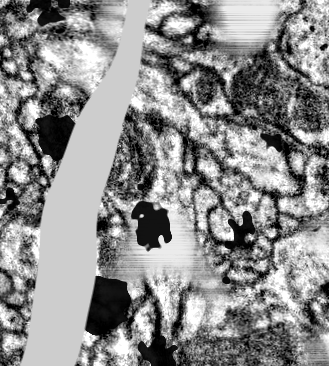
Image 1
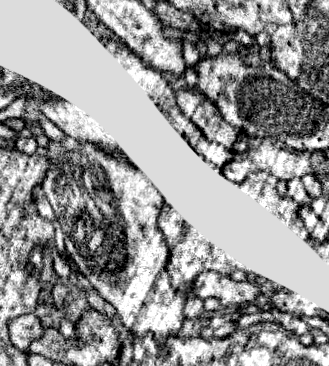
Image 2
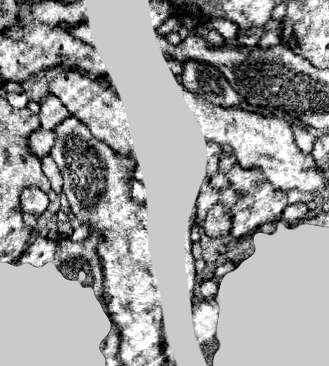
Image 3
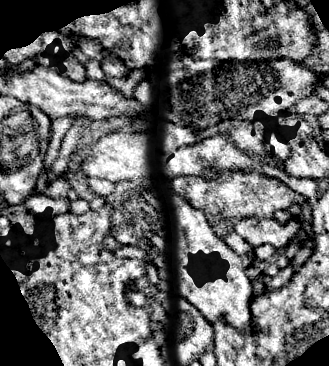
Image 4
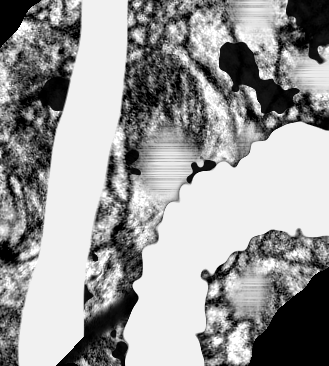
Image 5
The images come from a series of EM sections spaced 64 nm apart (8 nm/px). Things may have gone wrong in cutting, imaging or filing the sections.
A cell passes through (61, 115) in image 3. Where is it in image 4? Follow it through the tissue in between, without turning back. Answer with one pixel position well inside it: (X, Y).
(102, 187)

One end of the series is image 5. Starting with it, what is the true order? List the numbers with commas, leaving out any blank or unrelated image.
5, 2, 4, 1, 3

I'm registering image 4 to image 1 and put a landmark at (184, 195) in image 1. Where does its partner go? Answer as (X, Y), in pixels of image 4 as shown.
(203, 227)

